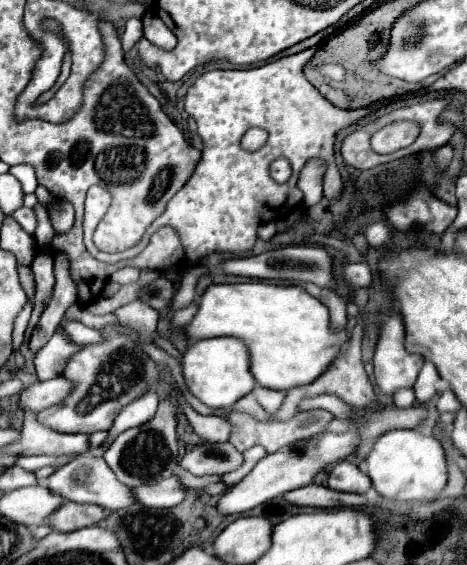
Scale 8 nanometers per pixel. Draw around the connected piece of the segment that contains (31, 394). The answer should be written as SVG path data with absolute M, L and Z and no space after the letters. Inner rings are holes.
M64 376L44 380L44 382L38 380L38 382L30 384L26 390L20 392L18 406L22 410L32 408L32 412L40 412L40 410L64 400L70 390L72 390L72 384Z

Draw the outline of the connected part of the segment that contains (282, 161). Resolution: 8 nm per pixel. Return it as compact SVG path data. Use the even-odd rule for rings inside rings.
M283 157L274 160L270 166L270 175L278 183L288 181L292 175L292 169L288 160Z

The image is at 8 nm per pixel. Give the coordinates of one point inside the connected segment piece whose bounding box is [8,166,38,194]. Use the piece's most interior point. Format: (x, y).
(25, 176)

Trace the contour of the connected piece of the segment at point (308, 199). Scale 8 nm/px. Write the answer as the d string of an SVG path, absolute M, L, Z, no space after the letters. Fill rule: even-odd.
M308 160L298 176L298 188L304 192L303 207L310 208L322 200L322 180L326 164L324 160Z

